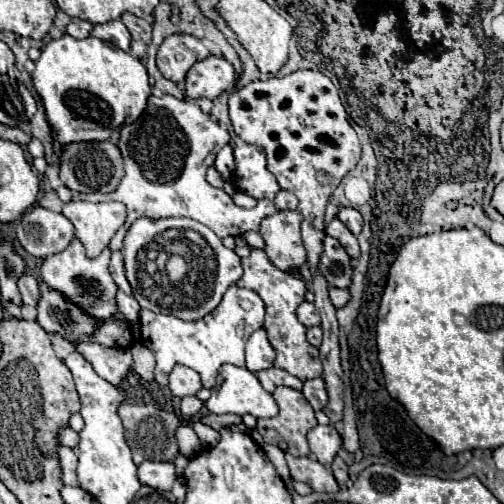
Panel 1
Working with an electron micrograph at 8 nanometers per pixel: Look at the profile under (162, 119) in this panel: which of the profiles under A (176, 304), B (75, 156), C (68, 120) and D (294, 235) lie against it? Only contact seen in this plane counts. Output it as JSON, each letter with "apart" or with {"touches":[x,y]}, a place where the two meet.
{"A":{"touches":[170,217]},"B":{"touches":[117,185]},"C":{"touches":[138,116]},"D":{"touches":[266,217]}}

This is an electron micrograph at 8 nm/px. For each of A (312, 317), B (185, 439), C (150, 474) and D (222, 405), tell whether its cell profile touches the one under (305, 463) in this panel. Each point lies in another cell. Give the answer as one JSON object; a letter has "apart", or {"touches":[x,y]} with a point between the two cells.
{"A":"apart","B":"apart","C":"apart","D":"apart"}

